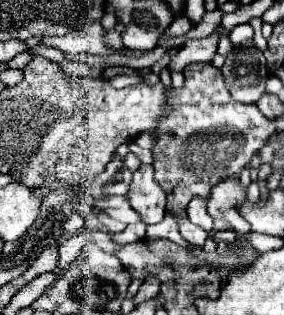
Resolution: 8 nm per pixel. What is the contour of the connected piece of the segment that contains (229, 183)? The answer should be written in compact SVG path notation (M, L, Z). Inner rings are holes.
M229 176L227 180L221 180L211 188L209 204L207 204L209 214L213 218L225 218L239 236L251 230L249 224L245 224L245 220L241 220L241 216L237 216L235 210L235 206L241 204L245 196L247 196L247 188L241 184L241 180L237 176Z

